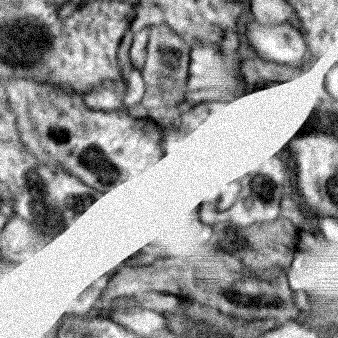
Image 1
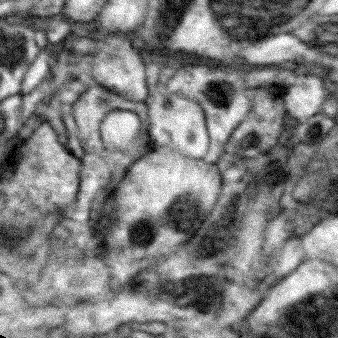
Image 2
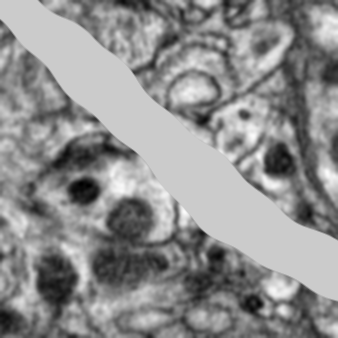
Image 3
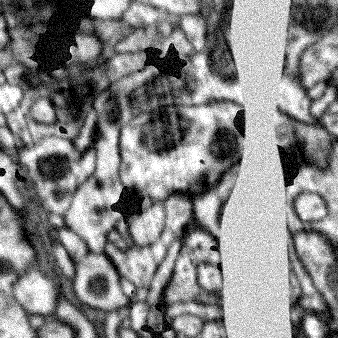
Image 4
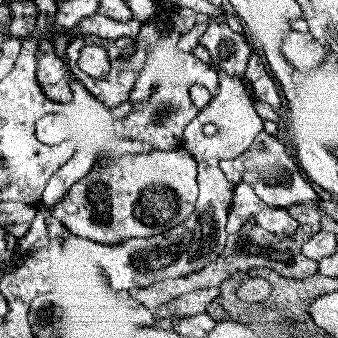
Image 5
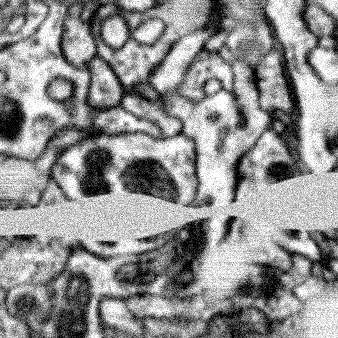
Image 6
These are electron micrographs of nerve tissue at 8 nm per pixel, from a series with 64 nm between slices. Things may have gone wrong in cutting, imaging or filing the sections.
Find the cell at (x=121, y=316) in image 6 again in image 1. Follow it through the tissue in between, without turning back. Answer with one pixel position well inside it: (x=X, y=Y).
(x=21, y=245)

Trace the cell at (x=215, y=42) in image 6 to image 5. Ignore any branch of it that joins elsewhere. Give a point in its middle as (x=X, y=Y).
(x=189, y=41)

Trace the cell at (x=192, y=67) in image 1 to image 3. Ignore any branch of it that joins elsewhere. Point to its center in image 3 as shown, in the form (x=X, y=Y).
(x=258, y=51)

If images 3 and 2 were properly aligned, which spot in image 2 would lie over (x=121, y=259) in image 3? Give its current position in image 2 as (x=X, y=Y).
(x=217, y=230)

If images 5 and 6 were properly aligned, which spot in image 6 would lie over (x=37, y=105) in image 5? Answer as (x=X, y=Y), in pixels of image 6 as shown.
(x=48, y=68)

